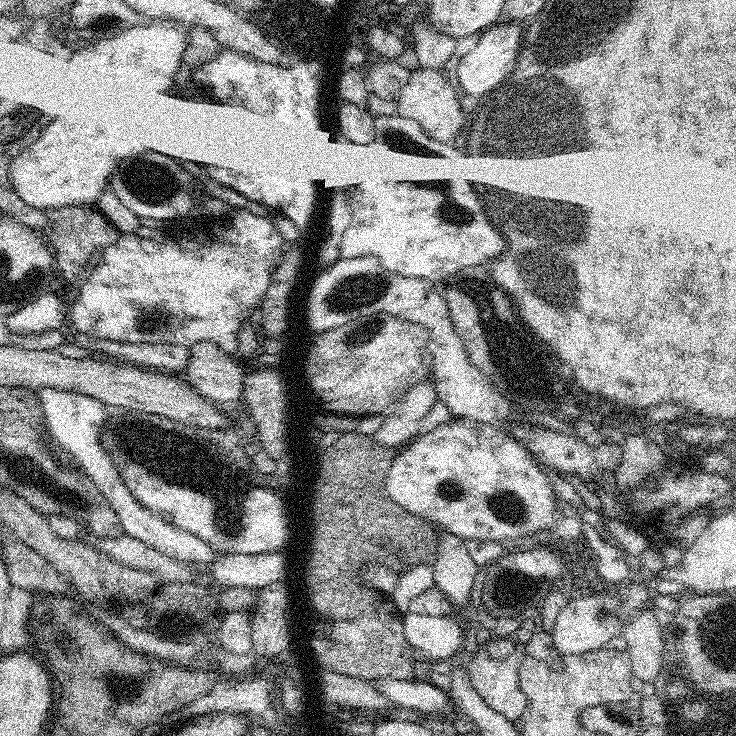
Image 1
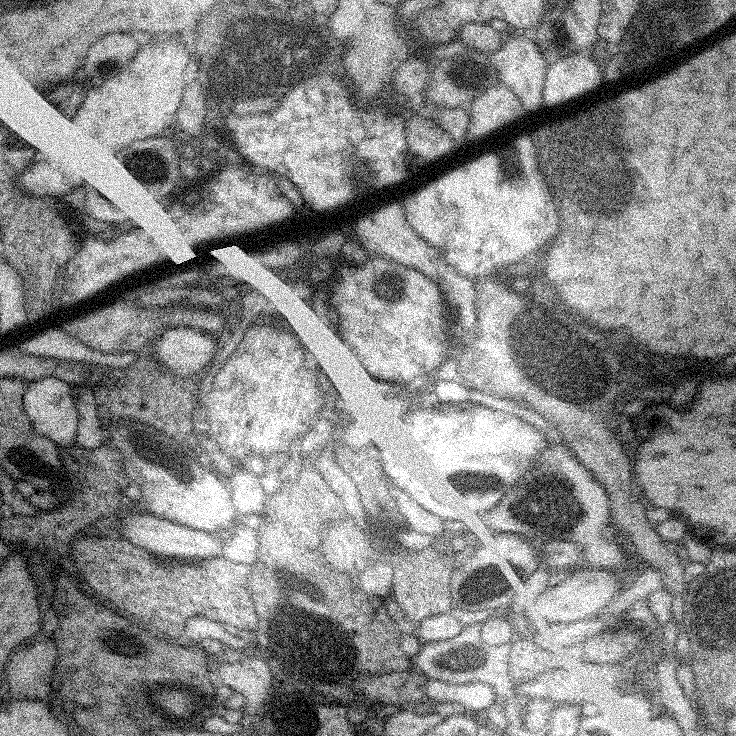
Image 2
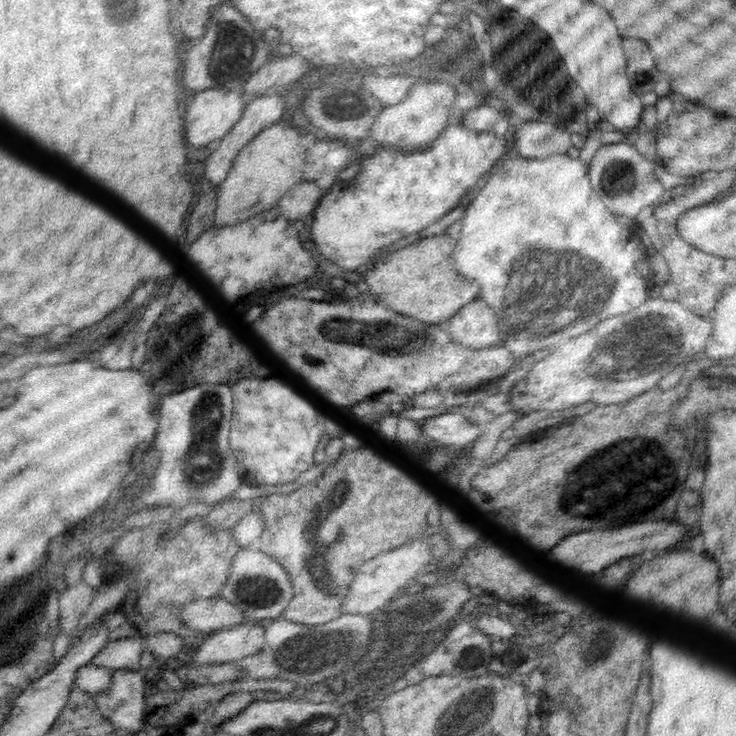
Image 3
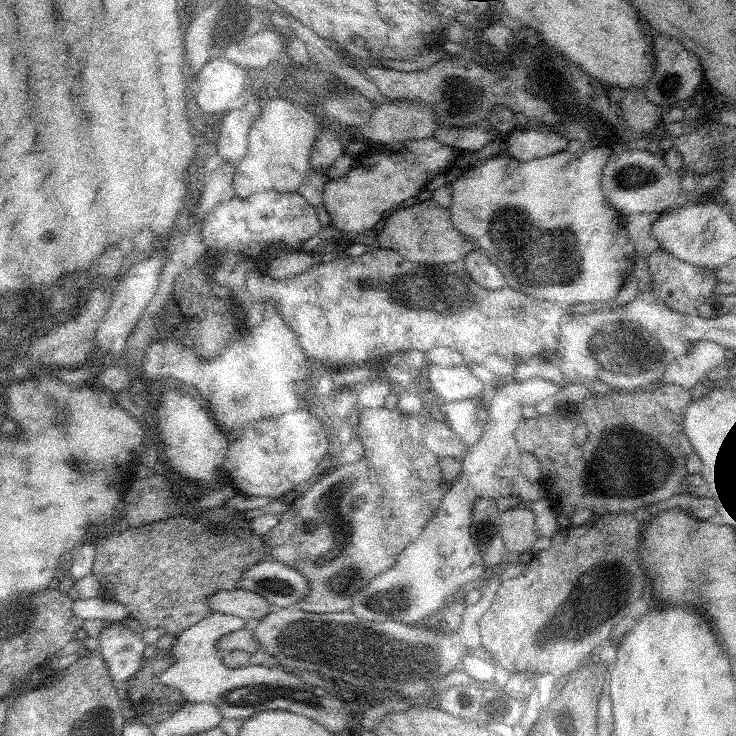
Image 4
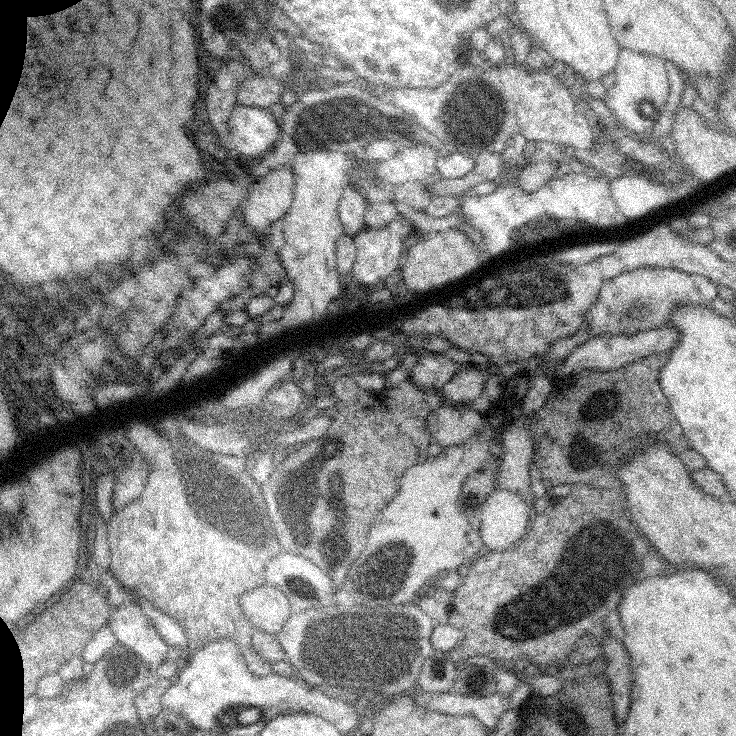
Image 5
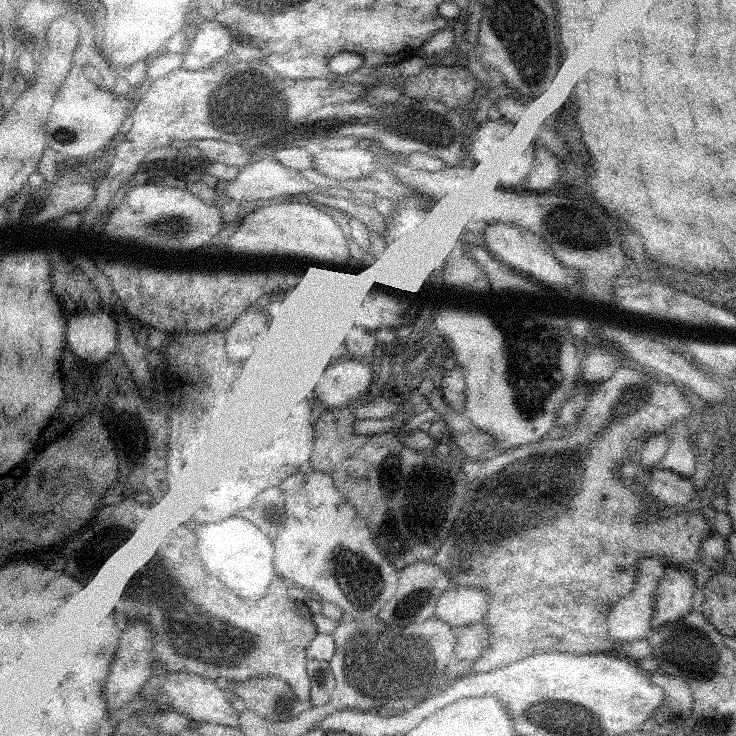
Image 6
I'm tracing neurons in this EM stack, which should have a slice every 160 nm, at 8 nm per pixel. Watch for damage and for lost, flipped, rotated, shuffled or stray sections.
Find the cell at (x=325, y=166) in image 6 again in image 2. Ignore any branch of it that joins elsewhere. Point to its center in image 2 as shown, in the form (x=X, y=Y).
(x=372, y=54)

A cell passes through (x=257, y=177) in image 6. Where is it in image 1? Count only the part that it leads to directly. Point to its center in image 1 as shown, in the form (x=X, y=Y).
(x=167, y=293)

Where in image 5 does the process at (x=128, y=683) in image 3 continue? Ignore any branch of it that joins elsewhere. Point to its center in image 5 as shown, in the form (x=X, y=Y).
(x=132, y=627)

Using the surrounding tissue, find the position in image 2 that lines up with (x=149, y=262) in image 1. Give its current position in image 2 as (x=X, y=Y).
(x=127, y=265)

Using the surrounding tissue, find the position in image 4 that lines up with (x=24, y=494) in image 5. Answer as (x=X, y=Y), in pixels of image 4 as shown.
(x=6, y=538)

